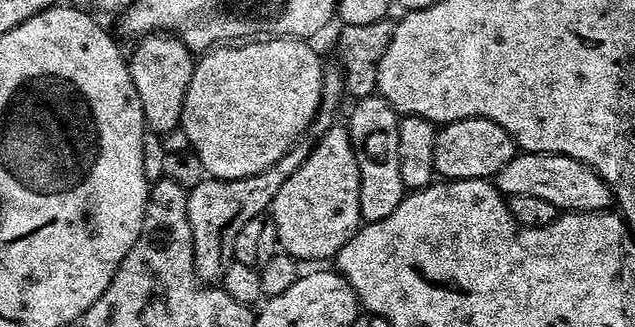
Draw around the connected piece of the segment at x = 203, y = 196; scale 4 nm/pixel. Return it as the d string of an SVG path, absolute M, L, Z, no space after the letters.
M330 62L324 65L321 74L321 106L317 109L315 118L309 123L308 134L300 136L267 170L259 174L251 174L247 178L238 180L218 180L204 178L194 188L188 189L187 218L191 224L191 238L193 239L193 265L197 271L200 283L206 286L216 285L223 278L223 270L233 259L233 243L235 234L243 230L243 222L251 222L251 218L262 215L270 207L271 198L279 194L283 182L303 166L303 162L317 145L318 138L328 128L334 127L333 111L341 104L341 96L346 95L345 83L340 67Z

